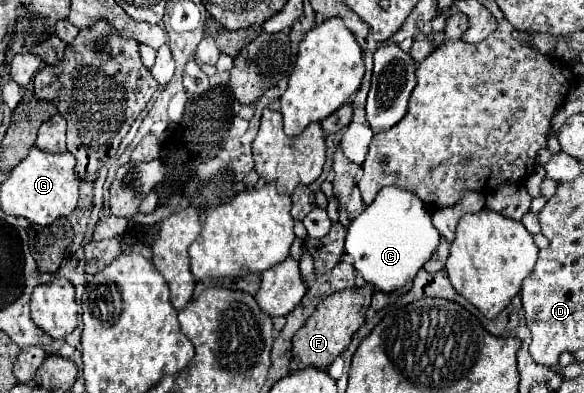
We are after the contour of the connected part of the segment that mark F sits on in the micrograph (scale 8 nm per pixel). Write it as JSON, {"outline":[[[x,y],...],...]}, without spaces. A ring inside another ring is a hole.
{"outline":[[[364,285],[364,287],[338,291],[326,299],[322,299],[318,303],[316,311],[306,321],[306,325],[292,339],[292,355],[294,355],[294,361],[298,363],[298,369],[306,369],[306,367],[328,369],[332,365],[332,361],[338,355],[342,355],[342,351],[346,351],[346,347],[352,341],[352,335],[364,325],[372,295],[374,295],[374,287]]]}

